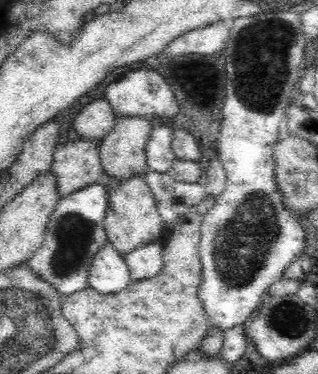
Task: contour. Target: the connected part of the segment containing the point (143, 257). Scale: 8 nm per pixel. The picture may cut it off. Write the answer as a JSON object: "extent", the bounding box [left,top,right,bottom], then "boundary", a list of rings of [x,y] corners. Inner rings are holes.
{"extent":[124,241,163,280],"boundary":[[[163,241],[143,244],[124,256],[132,280],[147,280],[160,273]]]}

